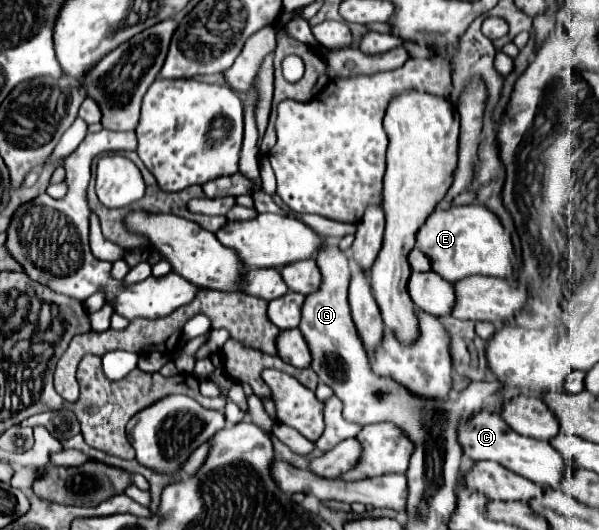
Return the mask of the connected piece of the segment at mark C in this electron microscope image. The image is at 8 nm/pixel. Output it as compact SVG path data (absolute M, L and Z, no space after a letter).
M486 407L458 431L458 443L462 443L462 453L470 459L488 459L496 461L508 471L514 471L516 475L522 475L534 483L550 485L554 489L562 489L562 477L566 473L566 467L574 467L574 463L566 461L550 443L542 443L538 439L530 439L524 435L518 435L512 431L506 421L500 415L490 415Z

